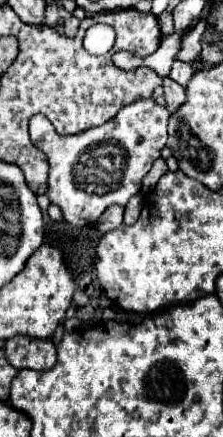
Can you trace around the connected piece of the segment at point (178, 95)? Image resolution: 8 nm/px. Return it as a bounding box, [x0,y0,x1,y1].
[164,78,186,114]

